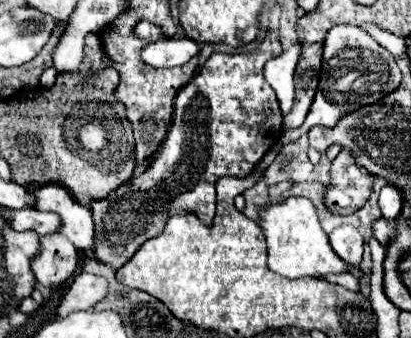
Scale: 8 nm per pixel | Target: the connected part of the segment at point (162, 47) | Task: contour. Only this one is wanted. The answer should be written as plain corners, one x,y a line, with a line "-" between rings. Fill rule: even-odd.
191,38
183,40
165,40
147,44
141,50
141,58
151,68
173,68
189,62
199,52
199,44

